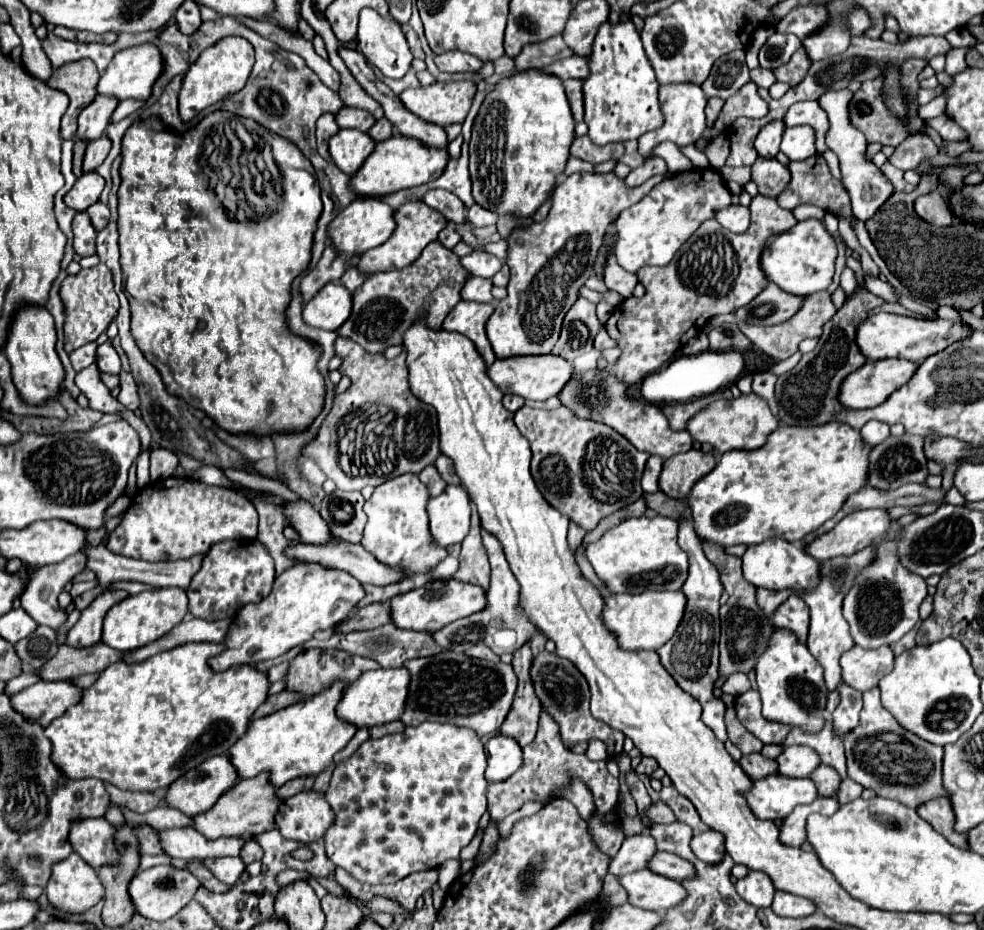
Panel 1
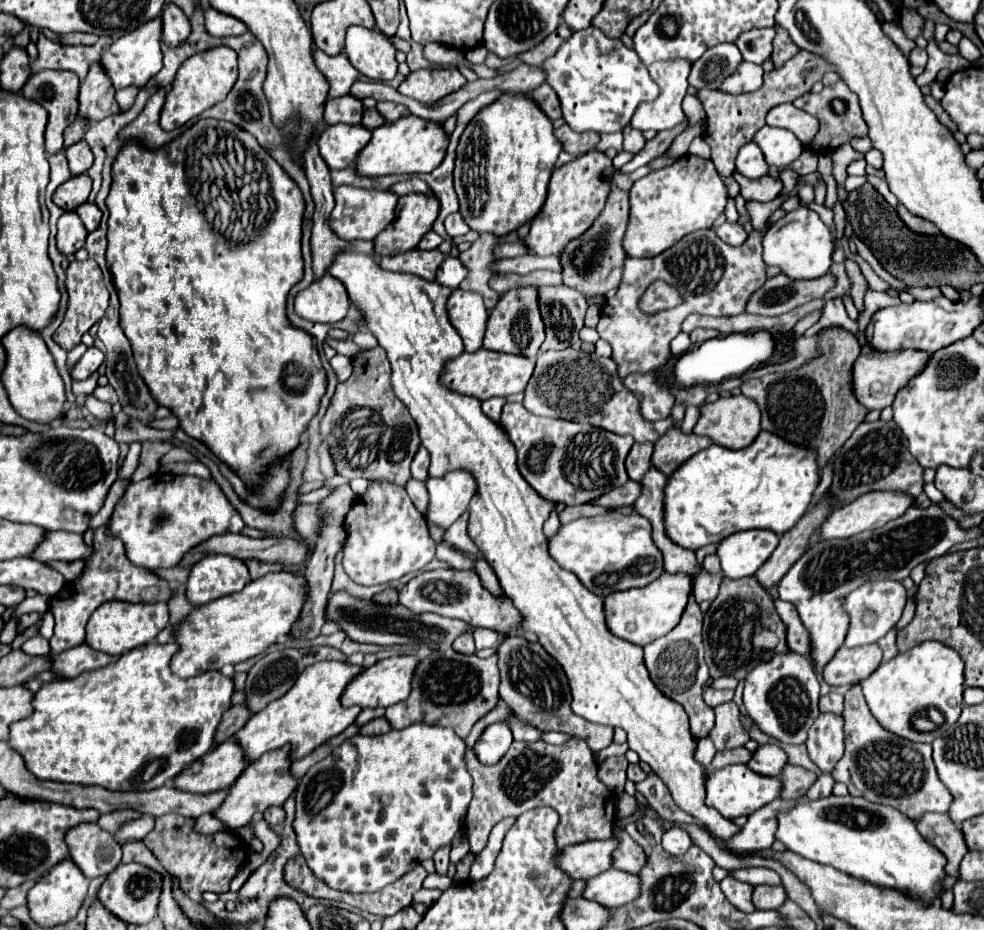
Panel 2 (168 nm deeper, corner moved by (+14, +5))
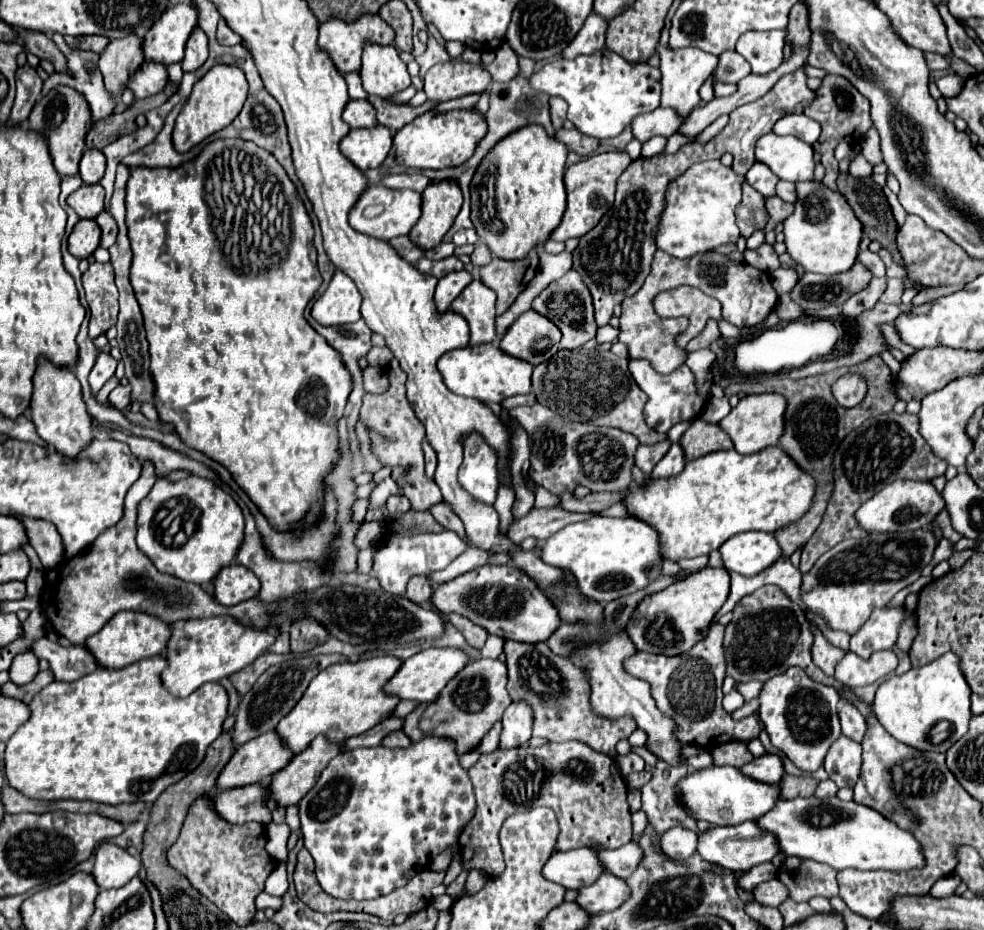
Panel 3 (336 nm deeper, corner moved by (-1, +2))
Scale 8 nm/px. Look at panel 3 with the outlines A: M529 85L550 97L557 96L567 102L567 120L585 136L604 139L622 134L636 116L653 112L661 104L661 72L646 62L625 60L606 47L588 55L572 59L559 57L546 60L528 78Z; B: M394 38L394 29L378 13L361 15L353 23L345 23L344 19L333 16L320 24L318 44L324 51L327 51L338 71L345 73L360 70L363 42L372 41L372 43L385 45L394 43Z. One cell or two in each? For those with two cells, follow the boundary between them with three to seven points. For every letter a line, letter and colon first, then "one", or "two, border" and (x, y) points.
A: one
B: one

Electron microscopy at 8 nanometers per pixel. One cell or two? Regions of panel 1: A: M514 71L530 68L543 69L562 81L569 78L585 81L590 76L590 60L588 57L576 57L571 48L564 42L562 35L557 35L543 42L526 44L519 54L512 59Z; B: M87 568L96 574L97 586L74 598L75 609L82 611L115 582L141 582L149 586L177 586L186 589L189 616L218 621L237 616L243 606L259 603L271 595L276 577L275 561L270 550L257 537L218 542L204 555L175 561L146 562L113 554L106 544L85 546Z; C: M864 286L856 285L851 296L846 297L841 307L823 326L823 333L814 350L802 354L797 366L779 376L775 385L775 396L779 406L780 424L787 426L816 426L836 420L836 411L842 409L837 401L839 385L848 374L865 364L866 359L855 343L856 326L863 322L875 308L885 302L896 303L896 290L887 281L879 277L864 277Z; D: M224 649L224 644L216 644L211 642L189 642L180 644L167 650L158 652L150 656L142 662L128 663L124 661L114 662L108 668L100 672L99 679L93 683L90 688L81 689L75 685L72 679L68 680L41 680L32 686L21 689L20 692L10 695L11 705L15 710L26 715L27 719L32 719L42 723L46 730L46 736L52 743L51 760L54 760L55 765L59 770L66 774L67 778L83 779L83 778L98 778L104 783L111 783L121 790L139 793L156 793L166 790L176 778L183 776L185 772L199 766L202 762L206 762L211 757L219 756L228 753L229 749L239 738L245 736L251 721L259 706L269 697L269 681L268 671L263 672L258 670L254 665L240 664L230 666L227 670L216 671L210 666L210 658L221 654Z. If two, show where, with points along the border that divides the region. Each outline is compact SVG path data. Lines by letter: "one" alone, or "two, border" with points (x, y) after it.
A: two, border (572, 55), (556, 59), (541, 68)
B: two, border (204, 555), (199, 569), (190, 579), (186, 589)
C: two, border (864, 286), (875, 294), (886, 301)
D: two, border (83, 689), (80, 699), (45, 727)

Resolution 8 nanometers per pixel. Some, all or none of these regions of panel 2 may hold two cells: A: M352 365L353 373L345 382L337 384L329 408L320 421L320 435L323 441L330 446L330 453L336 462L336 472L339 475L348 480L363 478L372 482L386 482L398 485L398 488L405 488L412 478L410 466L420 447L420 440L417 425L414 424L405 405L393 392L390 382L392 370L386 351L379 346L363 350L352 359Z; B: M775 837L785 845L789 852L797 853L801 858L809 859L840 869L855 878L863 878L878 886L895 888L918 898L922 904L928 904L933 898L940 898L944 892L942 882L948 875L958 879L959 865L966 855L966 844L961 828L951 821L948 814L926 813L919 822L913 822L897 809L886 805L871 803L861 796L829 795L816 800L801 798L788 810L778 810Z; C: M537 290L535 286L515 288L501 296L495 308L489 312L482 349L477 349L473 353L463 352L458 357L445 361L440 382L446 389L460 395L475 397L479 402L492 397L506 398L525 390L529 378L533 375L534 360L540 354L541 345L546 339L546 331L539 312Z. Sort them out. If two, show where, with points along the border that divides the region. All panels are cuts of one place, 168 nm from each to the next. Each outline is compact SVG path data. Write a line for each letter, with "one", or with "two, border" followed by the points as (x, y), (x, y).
A: one
B: two, border (916, 822), (915, 826), (918, 832), (944, 856), (944, 872), (946, 875)
C: two, border (482, 348), (517, 354), (533, 360)

